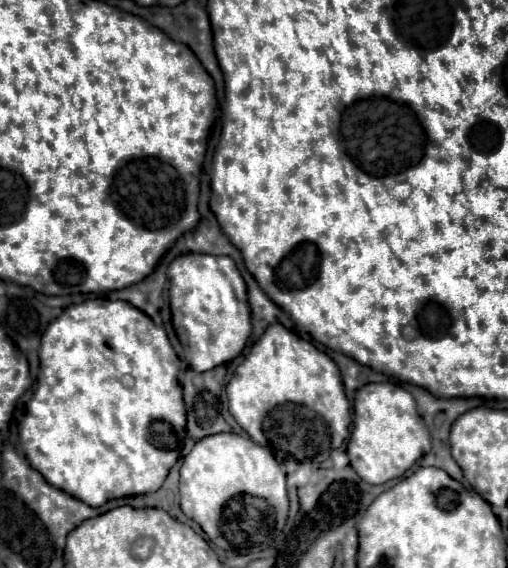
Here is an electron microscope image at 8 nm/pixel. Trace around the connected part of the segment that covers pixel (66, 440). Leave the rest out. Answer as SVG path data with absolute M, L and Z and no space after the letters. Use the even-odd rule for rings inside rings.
M101 297L87 299L79 305L67 307L61 317L57 317L53 323L49 323L47 331L41 337L39 357L41 357L41 371L37 377L37 389L35 389L31 401L26 404L24 417L19 423L21 447L23 447L23 453L25 453L27 461L31 463L31 467L35 471L39 471L47 483L81 499L89 507L101 507L109 499L157 491L163 485L169 469L177 463L177 459L181 455L181 445L185 441L185 403L183 403L183 389L177 381L179 357L175 355L165 329L155 325L143 311L139 311L137 307L133 307L127 301L109 301L109 299L101 299Z

